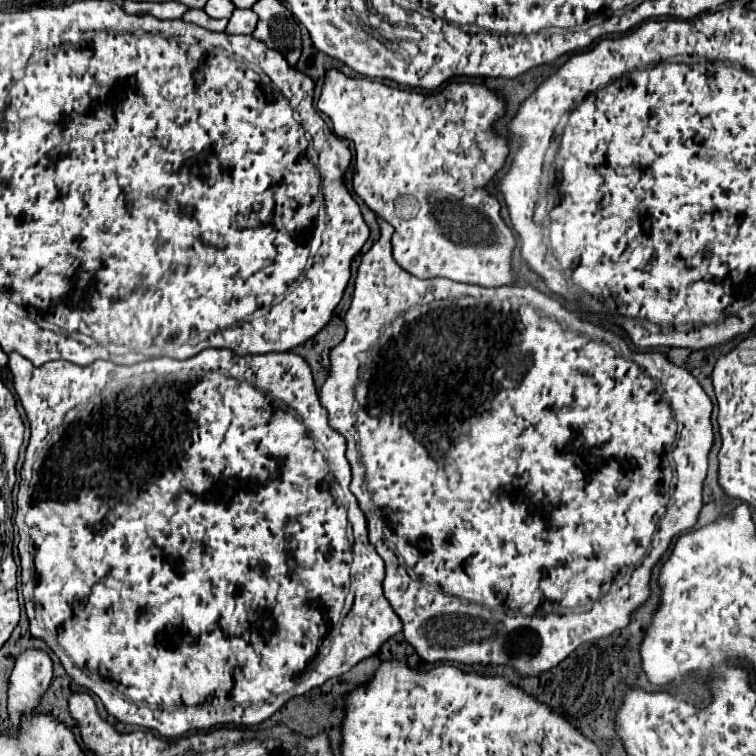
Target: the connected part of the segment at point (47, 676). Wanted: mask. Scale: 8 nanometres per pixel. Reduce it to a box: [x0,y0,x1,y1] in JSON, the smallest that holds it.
[9,649,53,727]

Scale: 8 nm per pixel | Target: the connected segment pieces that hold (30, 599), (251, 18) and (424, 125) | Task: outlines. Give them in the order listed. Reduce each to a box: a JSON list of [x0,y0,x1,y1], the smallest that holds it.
[[9,341,401,739],[227,9,257,33],[317,69,517,287]]

